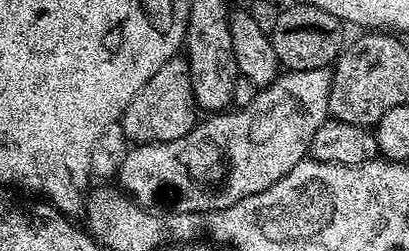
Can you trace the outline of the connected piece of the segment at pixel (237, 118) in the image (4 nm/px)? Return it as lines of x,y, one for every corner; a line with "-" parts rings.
314,68
313,71
287,71
281,73
269,86
257,89
254,100
239,108
227,112
216,112
205,120
197,121
196,127
186,136
166,143
150,143
133,145
128,155
120,162
120,182
125,194
141,204
159,192
163,186
173,186
180,190
180,206
185,215
203,216
213,214
215,210
230,208
230,204
238,204
246,196
254,196
254,192
262,192
270,188
282,176
286,176
299,162
309,157
308,145
318,132
323,122
329,121
328,101
332,88
332,70

